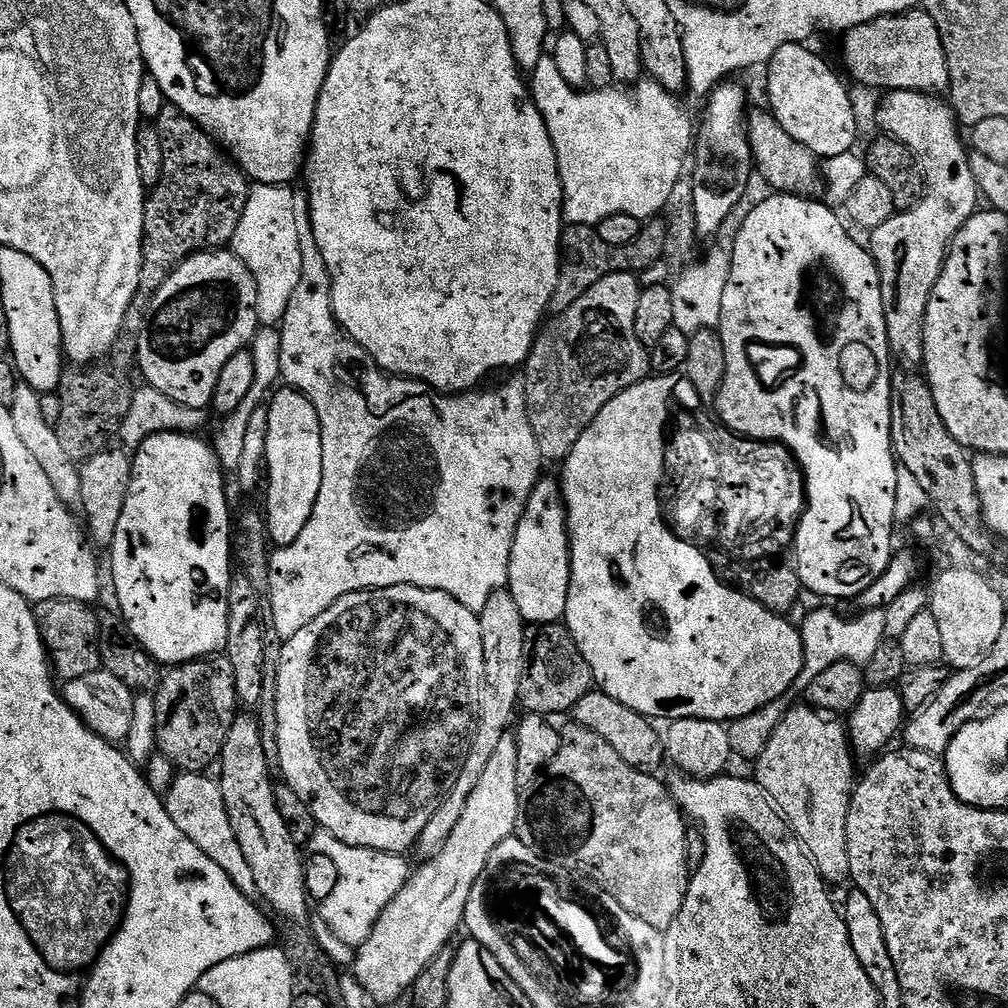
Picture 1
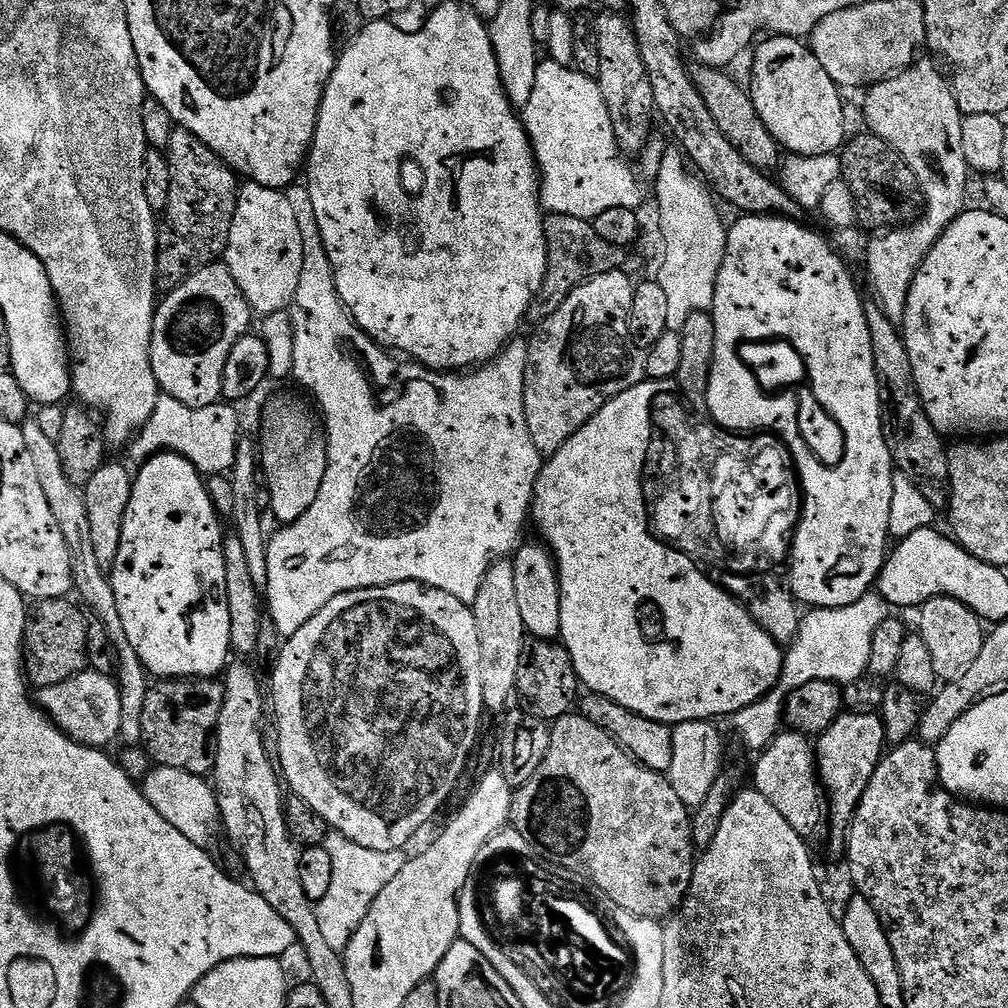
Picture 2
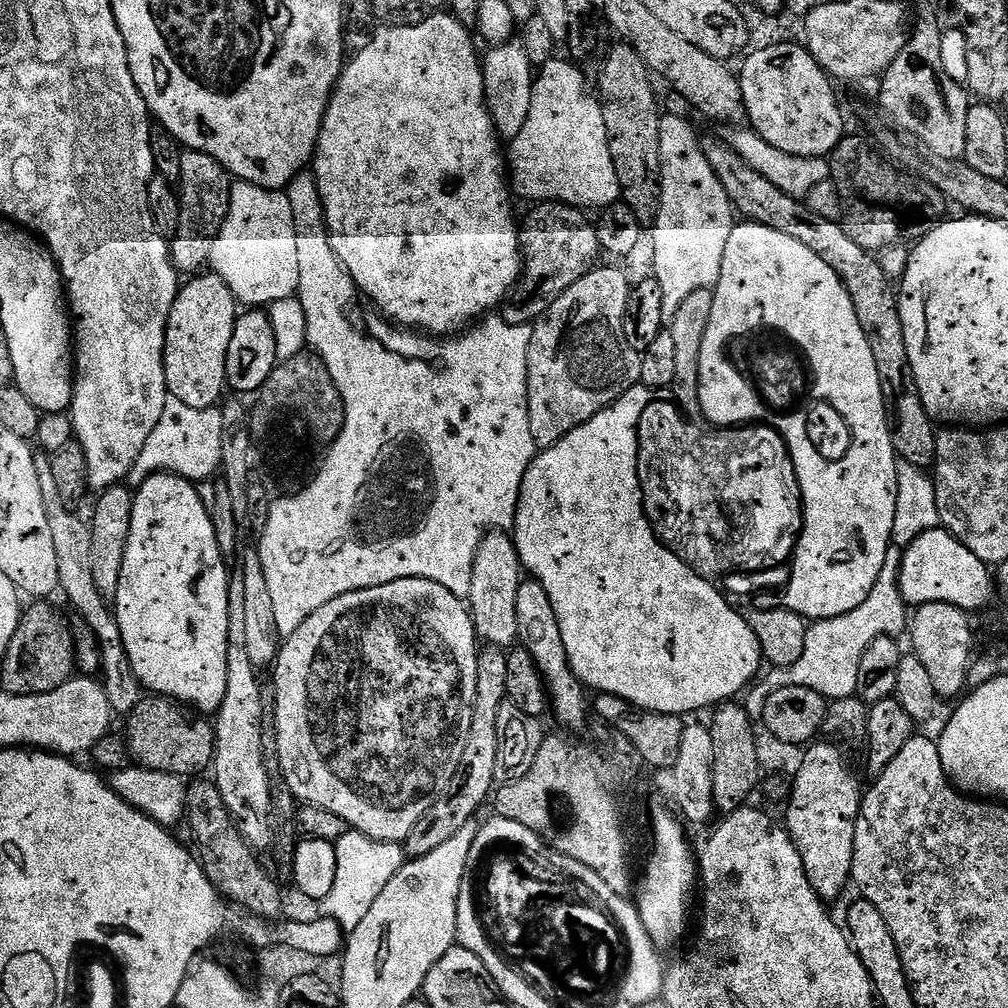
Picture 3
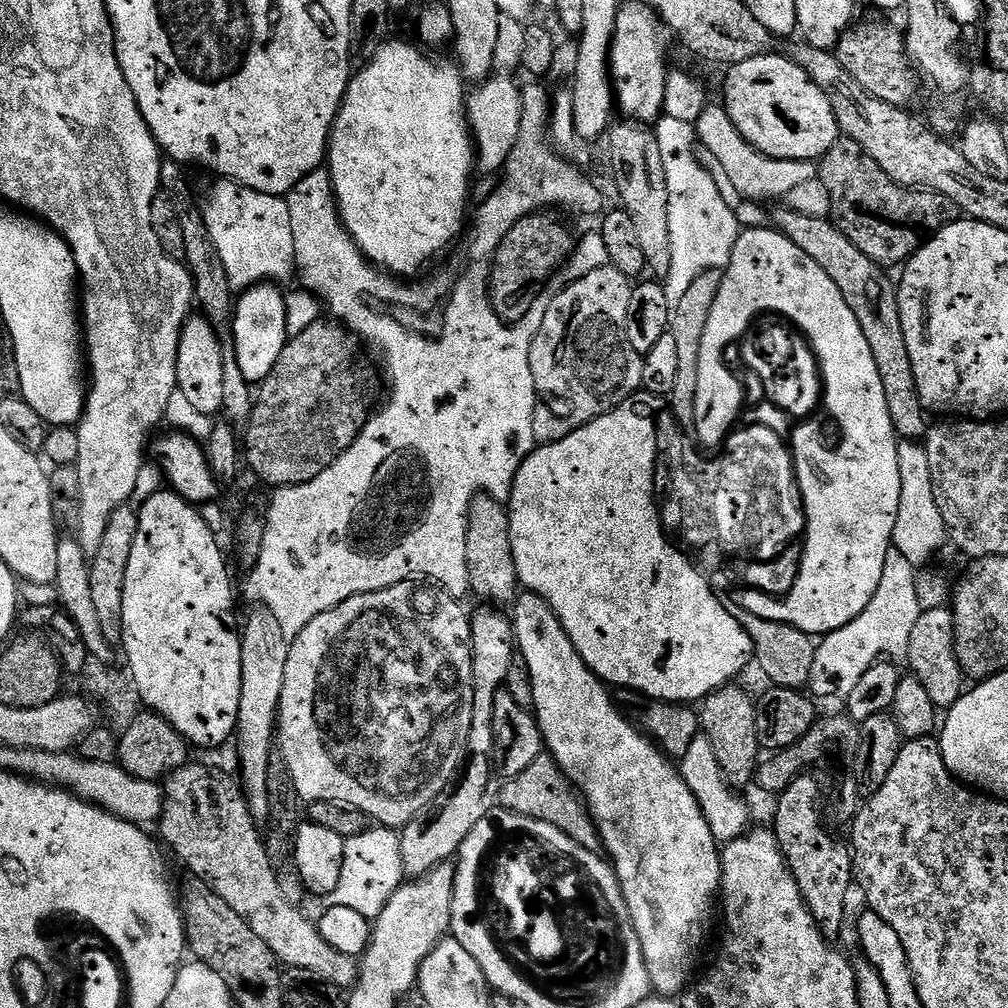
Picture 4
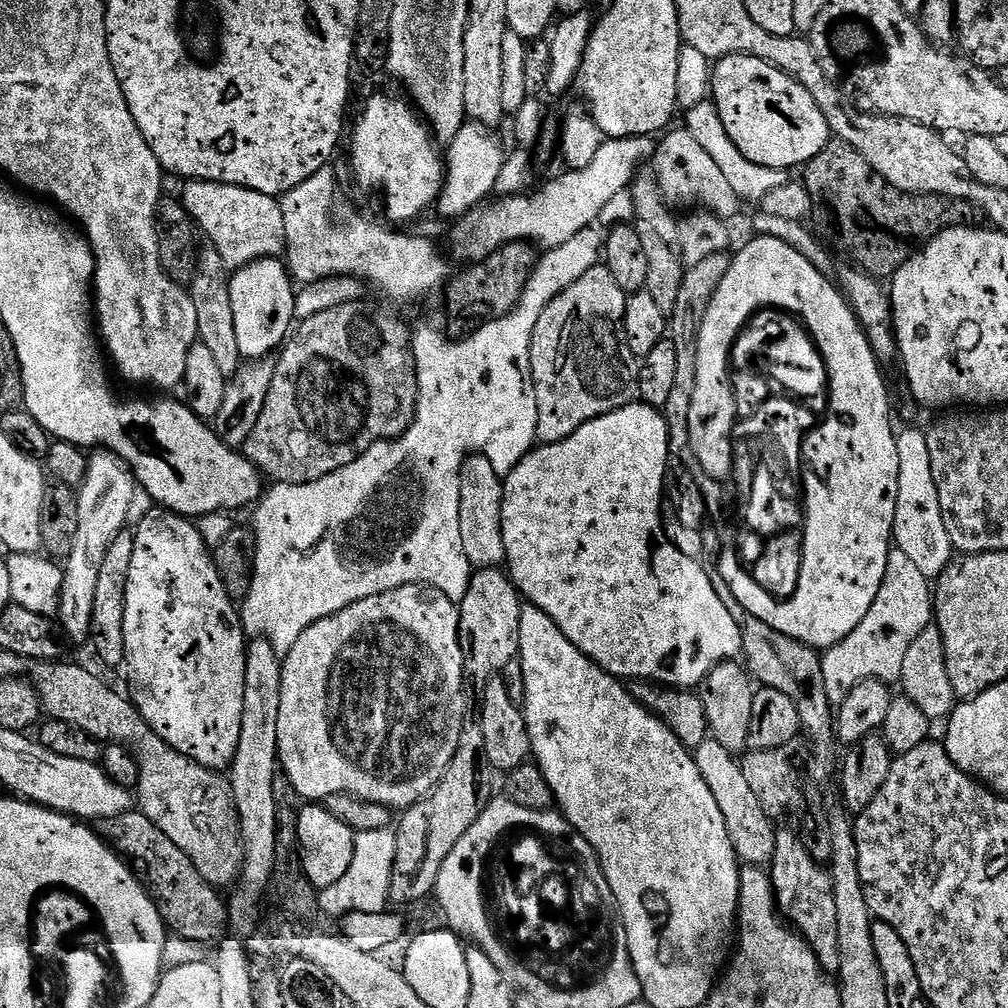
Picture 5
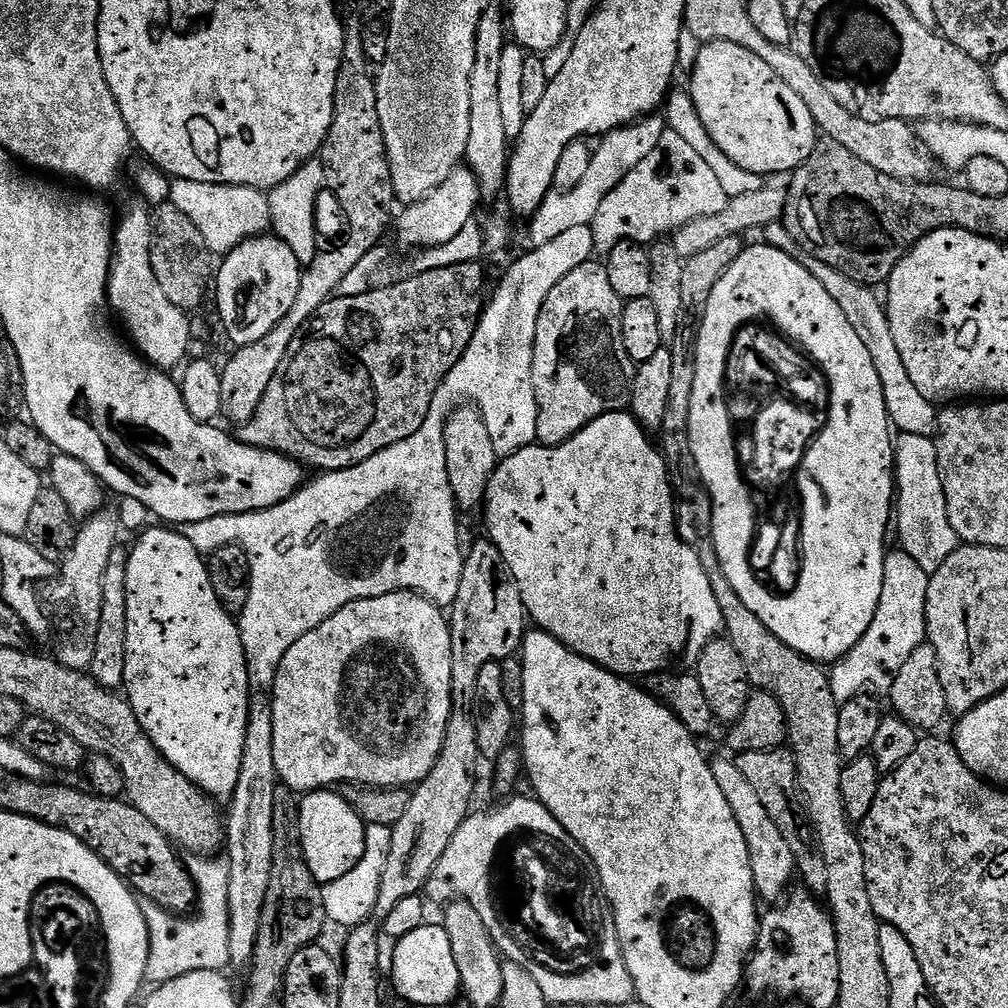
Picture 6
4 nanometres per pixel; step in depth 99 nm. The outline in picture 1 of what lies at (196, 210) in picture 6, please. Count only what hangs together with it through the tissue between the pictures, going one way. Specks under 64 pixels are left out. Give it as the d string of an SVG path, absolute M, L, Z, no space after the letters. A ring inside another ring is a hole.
M256 184L249 191L246 210L242 210L230 248L254 276L260 324L279 325L286 306L290 306L298 278L302 278L302 250L298 246L298 222L294 222L293 189L279 184Z

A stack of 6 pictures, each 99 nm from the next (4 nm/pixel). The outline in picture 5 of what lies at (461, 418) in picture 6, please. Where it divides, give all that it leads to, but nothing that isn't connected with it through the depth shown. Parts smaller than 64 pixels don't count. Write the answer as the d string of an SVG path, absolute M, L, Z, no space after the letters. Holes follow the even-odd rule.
M469 454L460 465L458 482L458 531L462 550L473 569L499 568L505 563L506 542L502 542L502 498L504 482L497 465L487 455Z

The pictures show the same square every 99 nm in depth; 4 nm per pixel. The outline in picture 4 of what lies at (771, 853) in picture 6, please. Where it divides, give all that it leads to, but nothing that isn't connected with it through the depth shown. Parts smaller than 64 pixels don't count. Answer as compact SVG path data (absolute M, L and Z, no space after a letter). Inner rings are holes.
M702 734L696 736L694 742L690 742L690 750L686 750L684 757L678 761L678 767L686 786L690 786L690 794L698 798L698 806L702 806L706 826L710 826L710 832L714 834L717 844L723 846L734 842L749 831L748 804L740 797L743 795L737 794L732 785L725 780L724 771L722 766L718 766L718 758L714 754L710 738Z

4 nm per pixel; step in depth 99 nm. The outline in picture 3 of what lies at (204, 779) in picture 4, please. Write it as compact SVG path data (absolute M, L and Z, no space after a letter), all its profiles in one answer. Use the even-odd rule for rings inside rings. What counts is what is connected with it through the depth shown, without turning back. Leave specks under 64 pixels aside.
M215 783L196 784L188 788L188 806L182 824L188 827L187 843L194 849L206 878L210 878L225 901L264 920L276 922L281 919L280 911L284 908L284 900L280 897L281 885L268 877L267 870L260 865L258 852L240 836Z

